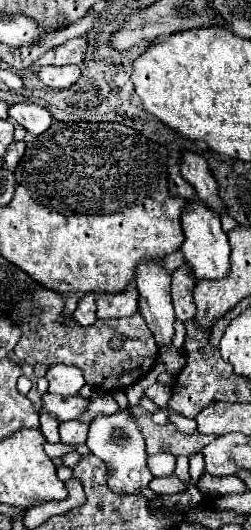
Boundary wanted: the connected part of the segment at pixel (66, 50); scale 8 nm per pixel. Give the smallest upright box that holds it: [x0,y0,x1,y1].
[32,37,88,73]

